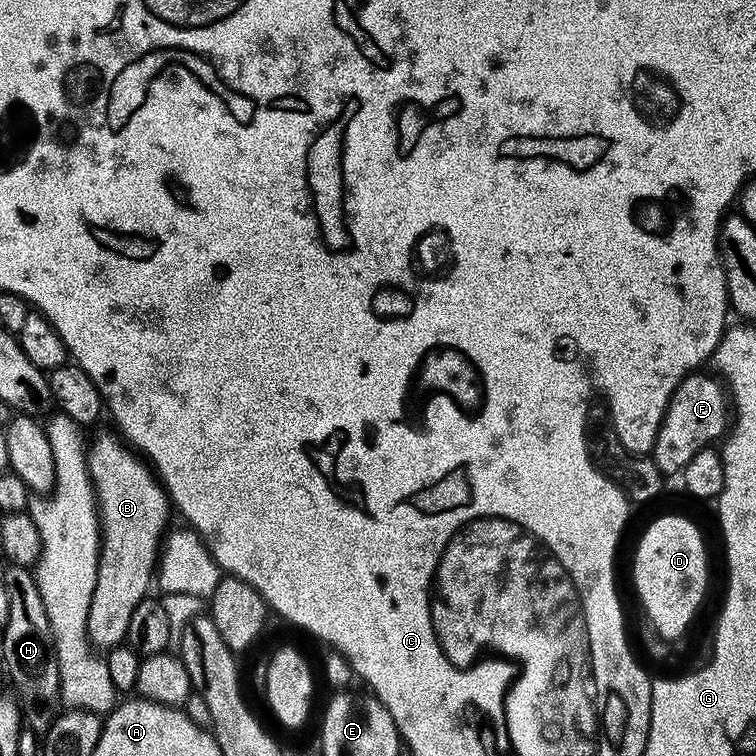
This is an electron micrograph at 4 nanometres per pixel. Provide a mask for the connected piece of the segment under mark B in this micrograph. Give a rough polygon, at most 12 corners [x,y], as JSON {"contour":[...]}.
{"contour":[[119,435],[86,448],[101,534],[96,650],[127,641],[170,501]]}

